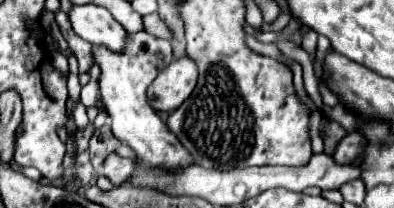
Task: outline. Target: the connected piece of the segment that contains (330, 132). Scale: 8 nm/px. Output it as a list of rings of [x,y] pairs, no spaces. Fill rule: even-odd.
[[[330,121],[330,125],[326,127],[326,137],[324,137],[324,153],[334,155],[338,139],[344,137],[344,135],[346,135],[346,131],[336,121]]]

